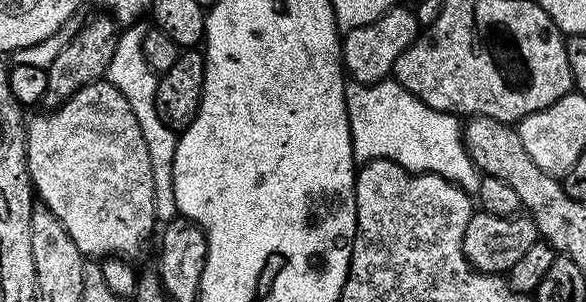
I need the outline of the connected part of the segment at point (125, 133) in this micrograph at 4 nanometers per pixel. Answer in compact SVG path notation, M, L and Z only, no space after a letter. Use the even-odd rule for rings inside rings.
M105 79L96 81L80 89L72 98L68 98L57 108L47 111L47 116L38 116L35 120L29 121L26 130L26 169L30 171L30 182L36 193L37 199L45 204L56 218L68 230L72 242L82 251L86 258L105 258L108 256L124 256L134 258L134 255L146 244L146 239L154 232L156 221L154 219L154 183L152 182L152 158L148 158L148 142L144 142L144 127L140 122L136 122L136 114L132 114L132 106L128 106L128 98L116 90L113 82L107 82Z

